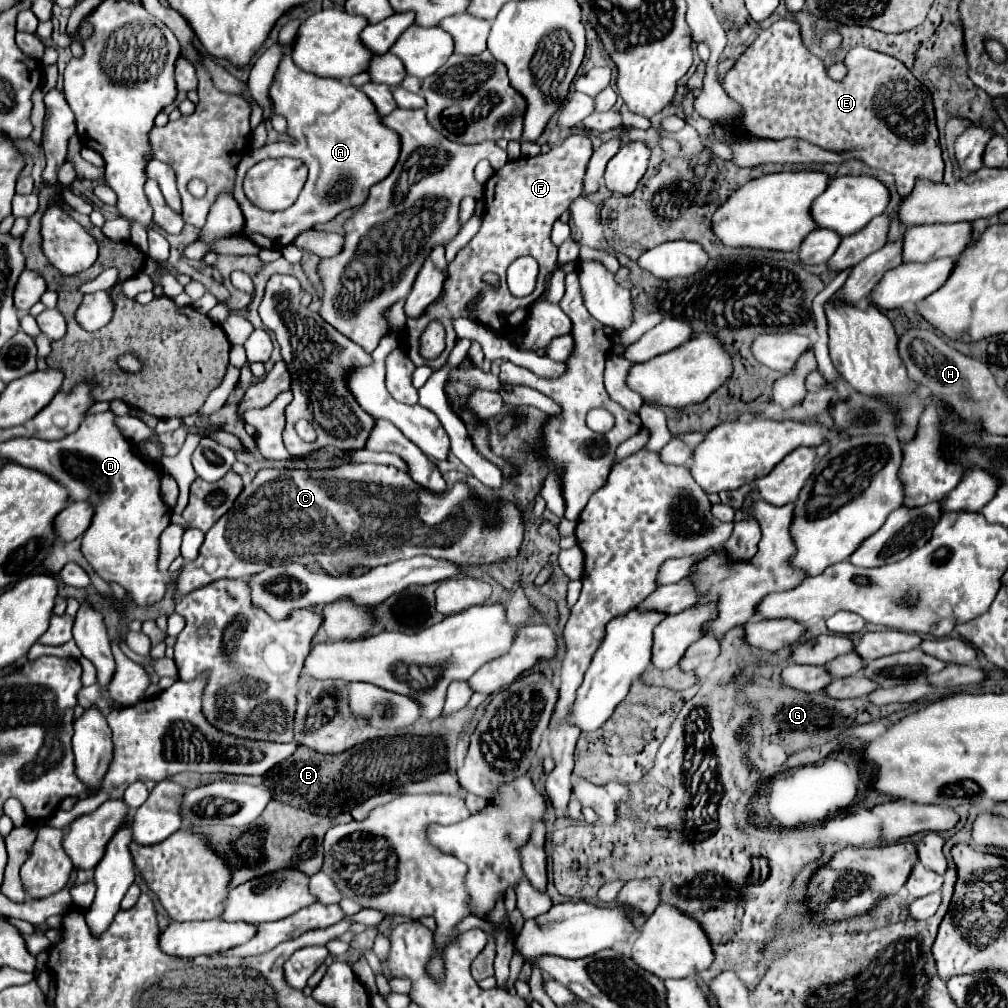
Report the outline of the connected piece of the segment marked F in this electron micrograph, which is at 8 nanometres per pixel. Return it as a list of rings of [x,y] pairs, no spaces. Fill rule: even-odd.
[[[572,134],[558,148],[552,148],[546,154],[510,160],[506,166],[496,170],[494,176],[484,184],[486,210],[484,210],[482,226],[480,226],[478,234],[450,262],[450,274],[444,284],[444,288],[446,288],[444,300],[430,304],[426,314],[422,314],[420,318],[416,318],[416,320],[408,318],[408,324],[406,324],[408,350],[406,350],[406,354],[410,356],[410,360],[416,366],[428,364],[434,370],[444,366],[450,350],[456,344],[456,332],[452,330],[450,318],[456,318],[456,316],[466,318],[468,316],[466,304],[476,296],[482,296],[482,302],[478,304],[478,308],[474,312],[474,318],[480,324],[484,324],[492,330],[518,328],[518,322],[522,322],[522,318],[518,318],[516,312],[520,312],[520,316],[526,316],[528,306],[534,304],[538,296],[544,292],[548,276],[554,274],[556,270],[562,270],[562,266],[558,264],[558,258],[556,258],[558,250],[556,250],[556,246],[550,244],[550,230],[552,230],[552,224],[560,218],[560,214],[570,208],[572,200],[582,196],[584,174],[586,174],[586,164],[590,160],[590,156],[592,156],[590,138],[584,134]],[[518,256],[532,256],[540,264],[538,286],[526,298],[514,298],[506,286],[506,268]],[[486,272],[498,274],[498,278],[500,278],[498,288],[492,288],[490,284],[486,284],[482,280],[482,276]],[[434,320],[440,322],[446,330],[446,348],[438,358],[426,360],[420,356],[420,336],[422,336],[424,328]]]

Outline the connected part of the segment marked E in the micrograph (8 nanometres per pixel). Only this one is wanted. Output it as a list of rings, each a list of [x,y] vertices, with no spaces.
[[[792,16],[780,18],[744,50],[744,54],[722,78],[724,92],[738,106],[742,106],[742,114],[732,122],[712,122],[712,134],[708,138],[718,142],[728,142],[730,136],[764,140],[782,140],[790,136],[804,138],[822,146],[824,150],[850,154],[854,160],[864,162],[872,170],[892,174],[900,196],[906,196],[912,190],[918,176],[932,182],[942,182],[944,160],[930,90],[926,90],[924,84],[918,82],[904,64],[900,64],[900,60],[862,46],[856,46],[846,54],[846,66],[848,74],[842,82],[830,80],[824,72],[822,60],[802,44],[800,24]]]

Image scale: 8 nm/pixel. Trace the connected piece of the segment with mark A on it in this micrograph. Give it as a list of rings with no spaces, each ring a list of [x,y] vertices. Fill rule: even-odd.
[[[290,56],[280,60],[278,72],[270,86],[270,98],[274,104],[274,114],[284,116],[288,122],[288,140],[250,150],[242,158],[238,166],[234,198],[244,214],[244,234],[260,248],[282,250],[294,242],[300,232],[332,220],[342,210],[360,206],[370,186],[388,178],[398,162],[402,144],[396,132],[382,124],[376,106],[372,106],[362,90],[334,78],[328,80],[308,74],[300,70],[290,60]],[[276,156],[300,158],[308,166],[308,180],[294,206],[282,212],[268,212],[252,206],[252,202],[244,198],[242,180],[246,170],[256,162]]]

